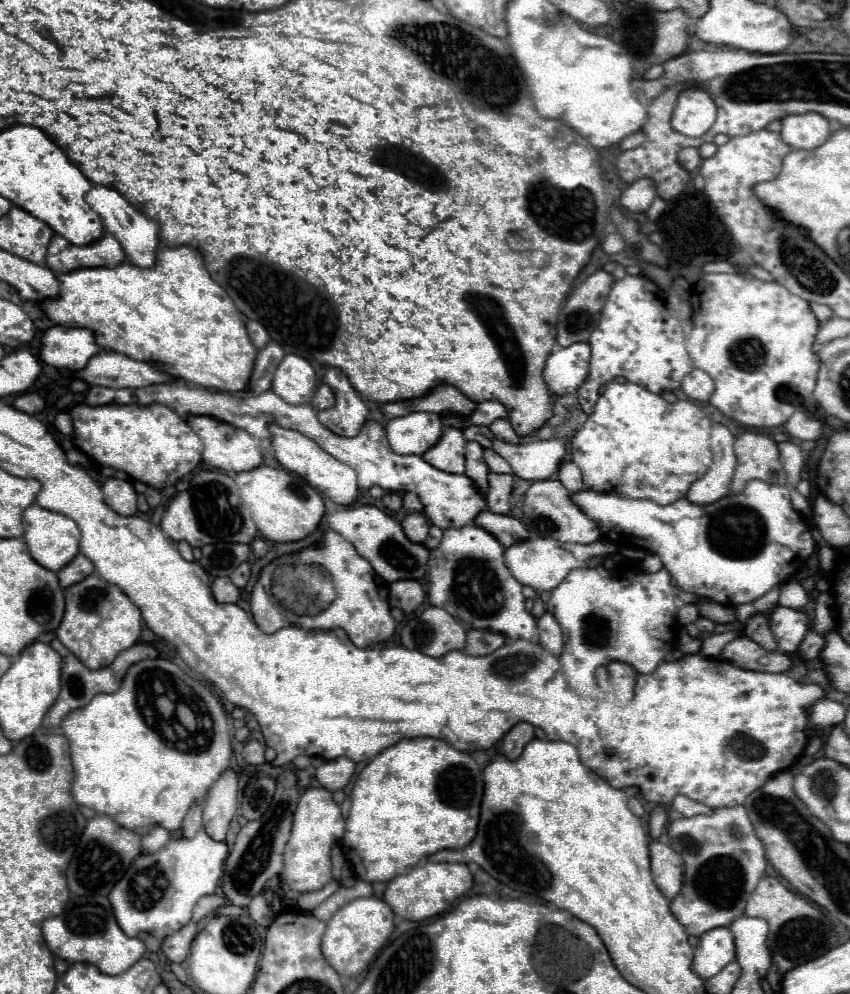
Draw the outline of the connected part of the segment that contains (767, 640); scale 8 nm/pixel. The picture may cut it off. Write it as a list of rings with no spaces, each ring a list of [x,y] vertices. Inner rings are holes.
[[[754,615],[746,621],[744,627],[744,635],[748,635],[748,639],[760,643],[760,647],[764,647],[766,651],[774,651],[776,649],[776,639],[768,627],[768,617],[766,615]]]

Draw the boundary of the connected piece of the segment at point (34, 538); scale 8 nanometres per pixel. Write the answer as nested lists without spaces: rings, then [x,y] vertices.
[[[34,503],[24,511],[22,523],[24,523],[24,531],[26,531],[24,541],[28,545],[28,551],[36,559],[36,563],[40,563],[42,567],[48,567],[50,571],[58,571],[76,557],[78,543],[80,543],[80,529],[70,517],[42,509],[40,505]]]

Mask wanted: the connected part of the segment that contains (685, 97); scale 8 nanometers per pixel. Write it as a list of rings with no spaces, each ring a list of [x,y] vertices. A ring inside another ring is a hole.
[[[700,87],[684,89],[672,111],[672,129],[686,137],[702,137],[716,121],[716,103]]]

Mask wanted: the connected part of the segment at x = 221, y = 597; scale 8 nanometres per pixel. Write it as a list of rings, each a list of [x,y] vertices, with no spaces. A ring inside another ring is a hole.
[[[218,577],[212,583],[212,594],[220,603],[236,603],[240,597],[239,589],[228,577]]]

